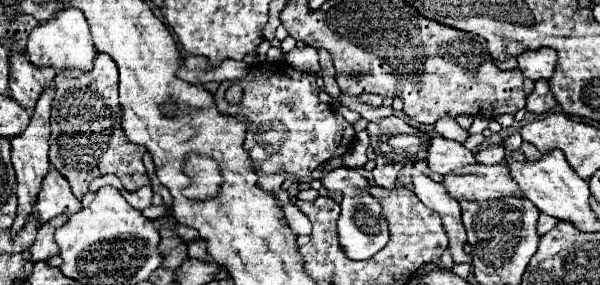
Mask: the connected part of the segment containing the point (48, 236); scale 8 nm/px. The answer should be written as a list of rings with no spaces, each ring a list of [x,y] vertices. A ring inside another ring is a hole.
[[[55,216],[51,222],[45,222],[39,226],[37,238],[31,244],[31,248],[25,252],[25,258],[31,262],[39,262],[39,260],[49,260],[51,256],[59,254],[59,246],[53,240],[53,232],[65,224],[69,218],[67,216]]]

